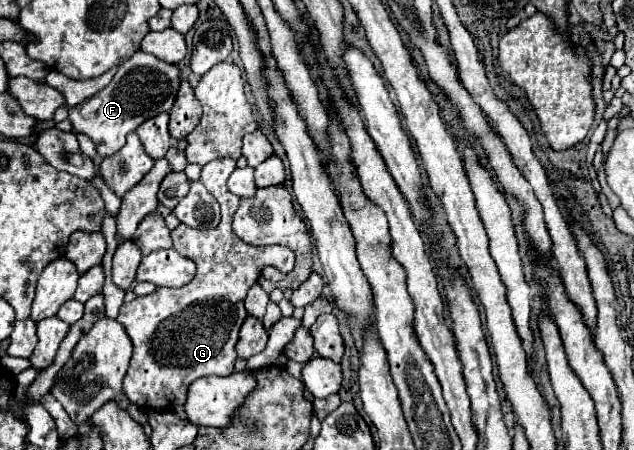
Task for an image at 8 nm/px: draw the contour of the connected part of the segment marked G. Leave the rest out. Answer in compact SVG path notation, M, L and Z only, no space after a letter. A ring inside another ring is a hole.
M219 158L203 166L201 170L201 182L207 186L207 190L217 198L221 204L221 222L215 230L193 230L185 224L179 224L177 230L171 232L173 238L173 248L182 256L193 260L196 264L195 280L179 290L173 288L157 288L153 294L147 296L137 296L133 302L123 304L119 310L117 320L123 324L127 336L133 342L133 358L125 376L125 394L127 398L141 406L141 408L175 408L185 404L187 400L187 390L193 380L201 376L229 376L233 372L233 362L237 358L235 344L237 344L237 334L239 328L247 316L247 310L243 306L243 300L247 296L247 290L257 282L261 276L261 270L265 266L273 266L281 272L291 272L295 266L295 254L285 248L285 246L251 246L245 244L235 236L231 230L231 220L233 214L239 206L239 198L229 192L227 188L227 178L235 170L235 160L229 158Z

